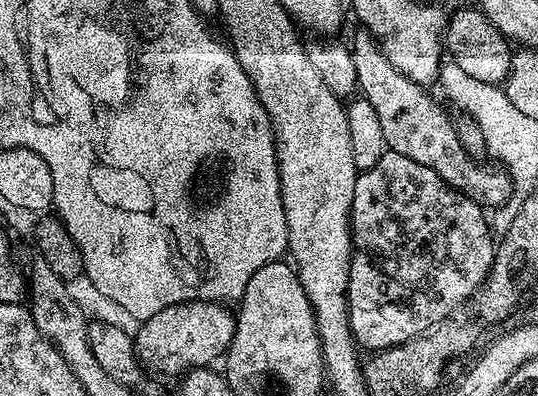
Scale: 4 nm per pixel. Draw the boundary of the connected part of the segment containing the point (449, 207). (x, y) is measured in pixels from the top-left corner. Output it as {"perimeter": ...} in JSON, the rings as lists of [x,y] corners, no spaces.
{"perimeter":[[[385,151],[375,166],[364,169],[355,182],[351,213],[353,257],[349,267],[349,321],[353,339],[370,353],[406,344],[444,316],[457,311],[474,292],[493,265],[495,236],[489,233],[481,205],[451,187],[435,170]]]}

